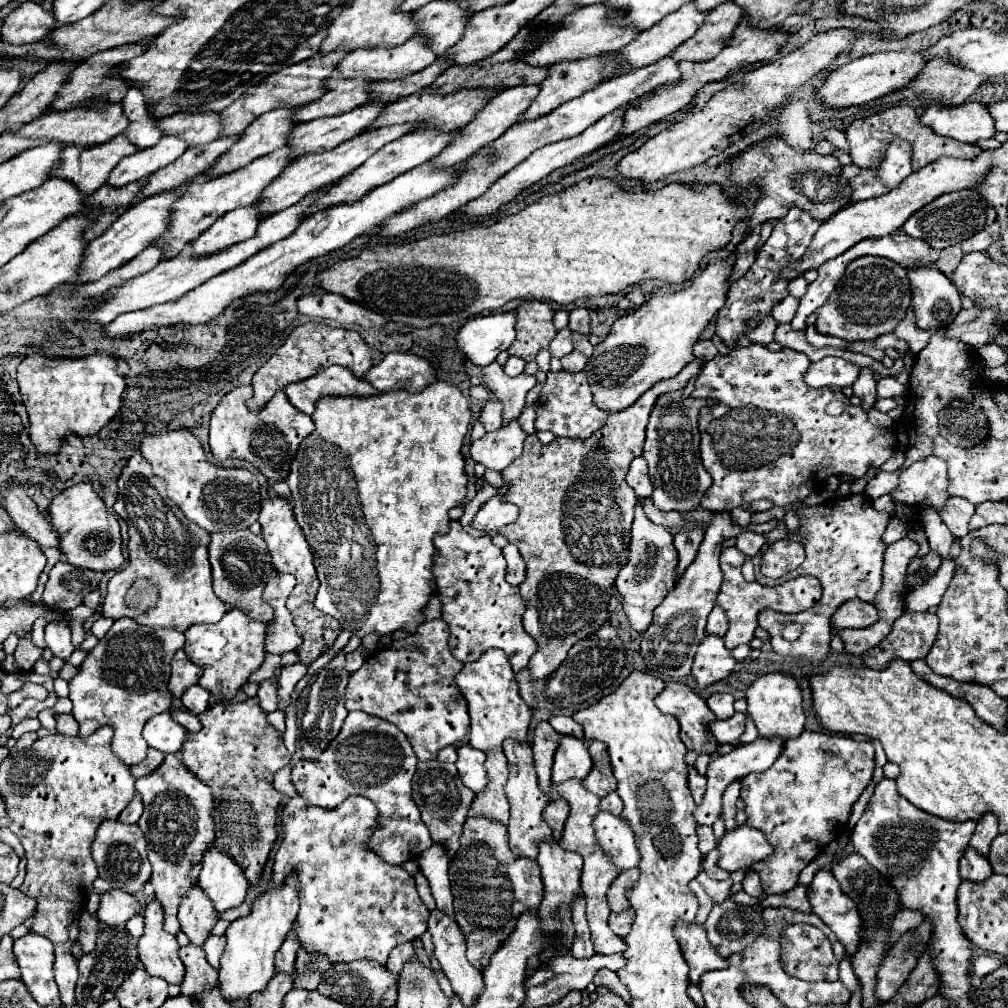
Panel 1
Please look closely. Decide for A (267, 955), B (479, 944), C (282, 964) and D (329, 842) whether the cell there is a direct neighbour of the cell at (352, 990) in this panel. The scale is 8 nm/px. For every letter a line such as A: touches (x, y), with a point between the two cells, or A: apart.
A: apart
B: apart
C: apart
D: touches (360, 959)

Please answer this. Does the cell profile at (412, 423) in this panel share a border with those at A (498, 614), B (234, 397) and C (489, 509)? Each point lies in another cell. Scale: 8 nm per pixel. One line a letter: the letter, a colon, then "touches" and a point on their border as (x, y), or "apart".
A: touches (435, 548)
B: touches (299, 446)
C: apart

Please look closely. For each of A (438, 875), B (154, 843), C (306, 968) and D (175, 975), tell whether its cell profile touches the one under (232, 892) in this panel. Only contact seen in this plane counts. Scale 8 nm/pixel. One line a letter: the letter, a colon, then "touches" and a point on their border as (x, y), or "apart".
A: apart
B: touches (201, 863)
C: apart
D: apart

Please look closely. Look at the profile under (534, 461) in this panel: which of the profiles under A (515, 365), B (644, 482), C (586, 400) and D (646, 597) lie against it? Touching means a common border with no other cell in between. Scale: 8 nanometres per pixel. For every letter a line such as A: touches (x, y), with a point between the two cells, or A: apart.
A: apart
B: touches (626, 475)
C: touches (589, 436)
D: touches (628, 544)

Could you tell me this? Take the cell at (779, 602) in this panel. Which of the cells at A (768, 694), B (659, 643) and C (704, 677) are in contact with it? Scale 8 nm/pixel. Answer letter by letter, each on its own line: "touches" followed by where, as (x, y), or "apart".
A: apart
B: touches (722, 577)
C: touches (724, 645)

